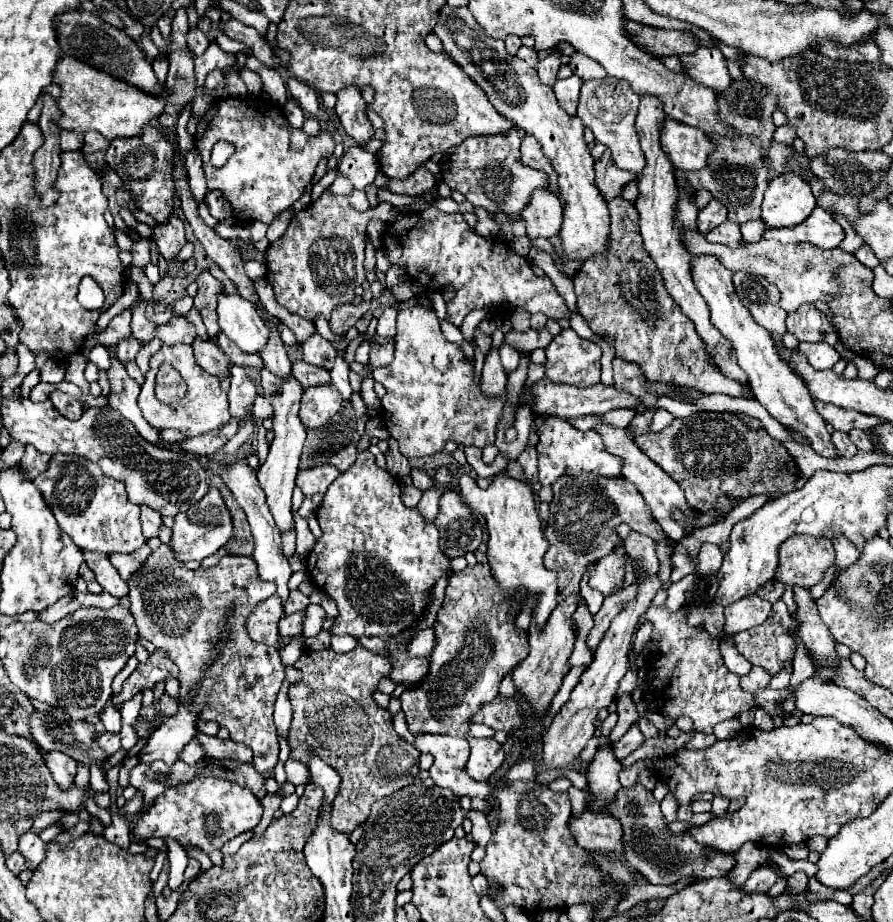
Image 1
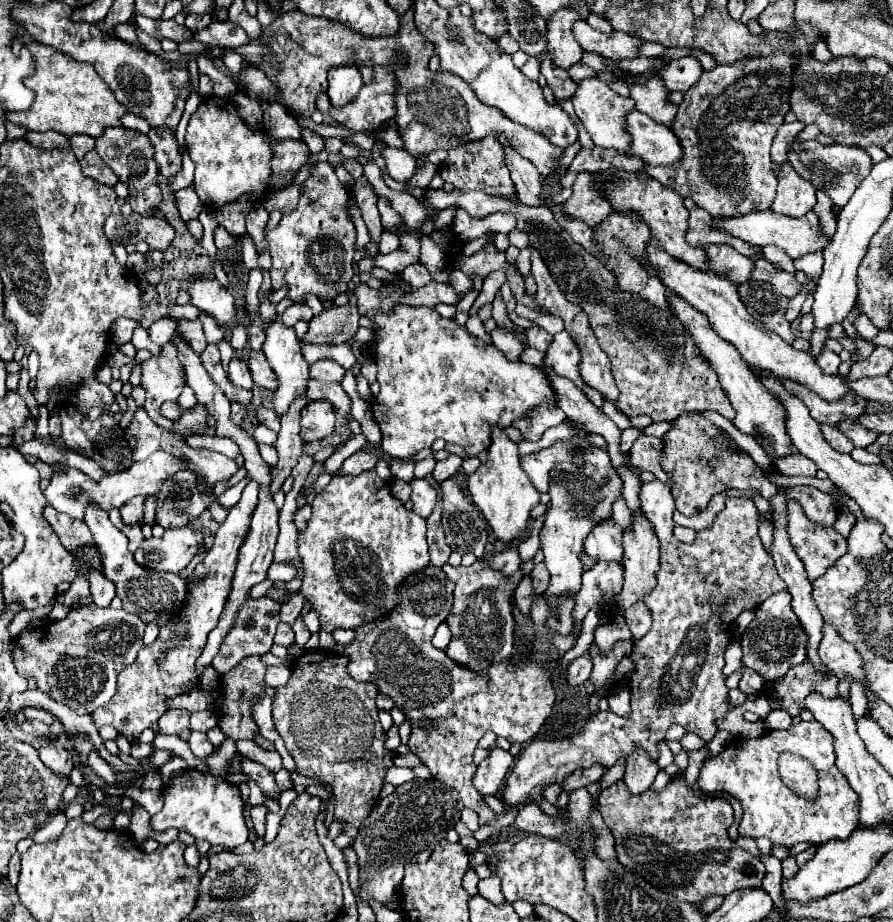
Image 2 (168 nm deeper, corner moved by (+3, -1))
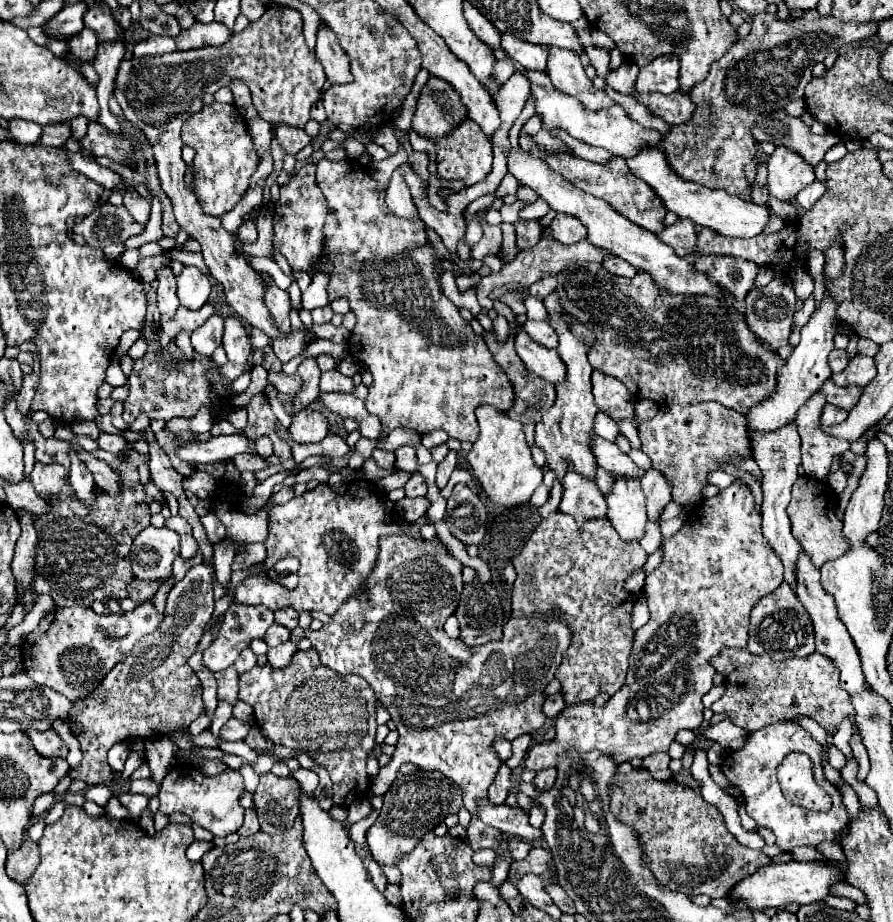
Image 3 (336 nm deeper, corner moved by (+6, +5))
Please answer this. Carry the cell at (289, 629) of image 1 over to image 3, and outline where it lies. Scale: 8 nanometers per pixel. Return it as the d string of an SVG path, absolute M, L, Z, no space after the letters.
M274 623L274 625L266 631L266 637L264 637L264 641L268 643L268 647L278 647L278 645L286 643L288 639L290 639L290 629L280 627L278 623Z

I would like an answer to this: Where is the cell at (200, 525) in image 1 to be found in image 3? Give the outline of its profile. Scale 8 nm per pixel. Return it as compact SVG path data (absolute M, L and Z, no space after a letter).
M146 527L132 543L132 571L140 579L164 579L172 573L172 563L180 553L180 537L162 527Z

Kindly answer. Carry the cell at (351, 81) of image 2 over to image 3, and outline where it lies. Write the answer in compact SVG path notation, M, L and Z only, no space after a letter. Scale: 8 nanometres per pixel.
M320 27L318 41L316 41L316 57L320 59L324 73L332 85L350 83L352 73L348 67L348 57L340 47L336 35L328 27Z

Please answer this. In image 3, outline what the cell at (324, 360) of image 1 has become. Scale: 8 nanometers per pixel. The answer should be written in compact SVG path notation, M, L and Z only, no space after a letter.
M332 369L320 375L320 391L352 391L354 383L350 377Z

